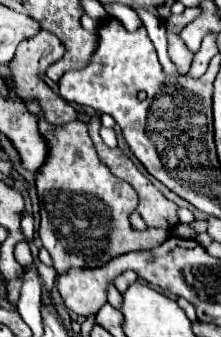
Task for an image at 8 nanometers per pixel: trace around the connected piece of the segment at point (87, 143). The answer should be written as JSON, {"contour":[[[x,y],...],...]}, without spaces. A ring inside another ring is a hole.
{"contour":[[[27,102],[27,106],[39,116],[41,134],[49,138],[49,146],[53,148],[49,162],[37,174],[37,194],[41,200],[39,238],[49,250],[59,274],[71,268],[97,268],[121,254],[151,250],[169,238],[167,230],[137,232],[131,228],[129,214],[137,206],[137,194],[99,162],[83,122],[77,120],[65,128],[55,128],[43,120],[37,102]]]}

